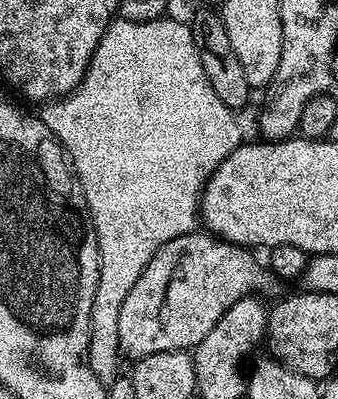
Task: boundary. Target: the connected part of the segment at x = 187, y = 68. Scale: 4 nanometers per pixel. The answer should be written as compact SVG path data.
M115 18L110 21L106 28L104 38L96 46L92 54L92 62L80 82L76 91L61 100L46 102L41 105L40 118L48 130L62 143L67 157L73 167L74 175L78 177L78 184L82 187L82 193L86 199L86 205L90 211L90 217L96 230L98 239L98 281L96 282L96 298L92 298L92 318L90 319L90 365L96 374L104 382L109 382L119 375L118 356L120 357L120 306L124 306L124 298L132 286L136 286L136 278L144 274L144 266L152 262L152 258L172 238L180 238L184 234L195 231L200 224L200 201L202 188L206 180L217 170L220 162L232 154L238 145L243 143L242 128L238 125L235 113L220 98L216 98L216 90L208 86L208 78L204 74L204 66L200 66L200 54L196 50L194 41L194 29L189 24L181 24L167 18L161 20L149 20L148 22L132 22Z

